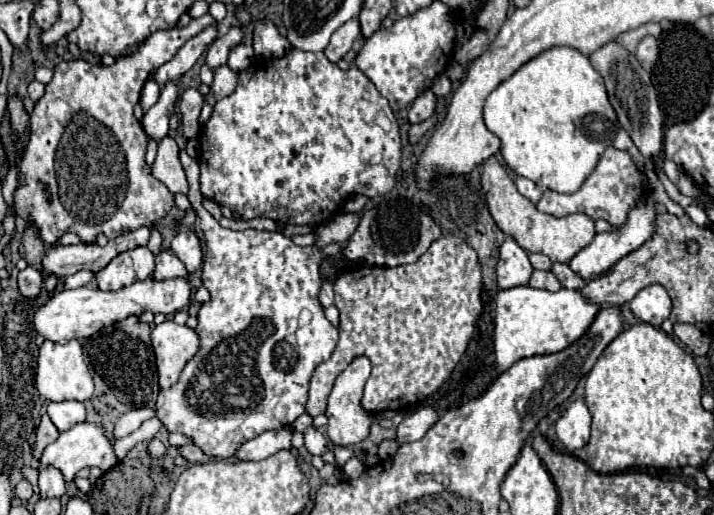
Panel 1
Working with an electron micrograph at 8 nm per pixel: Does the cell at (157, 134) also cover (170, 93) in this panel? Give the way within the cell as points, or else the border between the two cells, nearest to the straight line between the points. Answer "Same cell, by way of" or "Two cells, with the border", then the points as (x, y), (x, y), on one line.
Same cell, by way of (151, 123)

